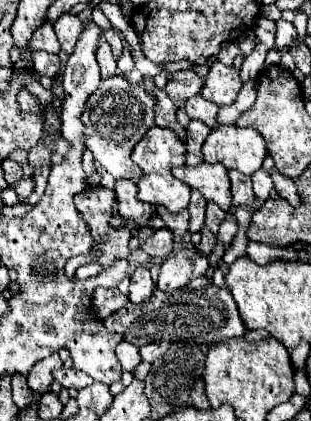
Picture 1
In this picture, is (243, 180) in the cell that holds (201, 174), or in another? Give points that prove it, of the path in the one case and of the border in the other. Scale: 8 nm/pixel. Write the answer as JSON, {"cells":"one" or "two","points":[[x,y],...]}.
{"cells":"two","points":[[229,172],[233,201],[232,209],[230,209],[229,212]]}

